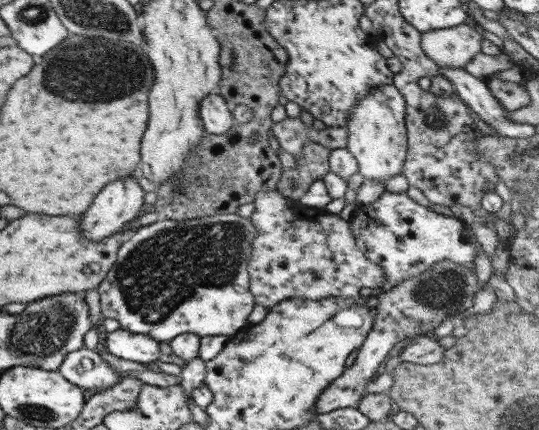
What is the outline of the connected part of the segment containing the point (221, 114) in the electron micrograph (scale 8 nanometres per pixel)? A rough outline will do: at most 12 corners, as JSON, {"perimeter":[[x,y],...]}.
{"perimeter":[[219,94],[202,98],[199,117],[206,133],[224,134],[236,122]]}

